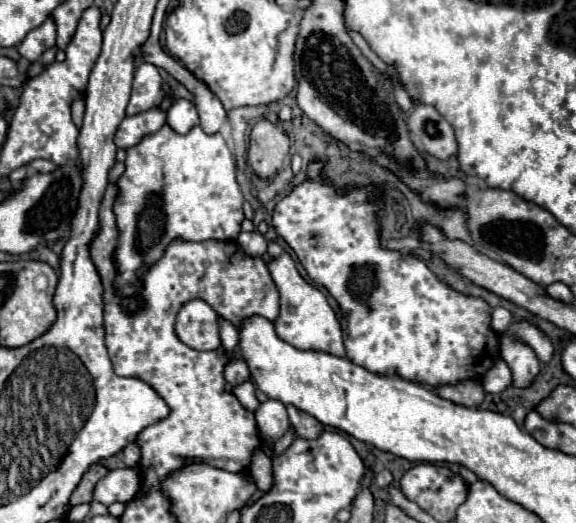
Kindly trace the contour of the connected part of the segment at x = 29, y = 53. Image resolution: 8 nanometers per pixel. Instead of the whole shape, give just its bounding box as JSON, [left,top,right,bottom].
[17,18,55,62]

